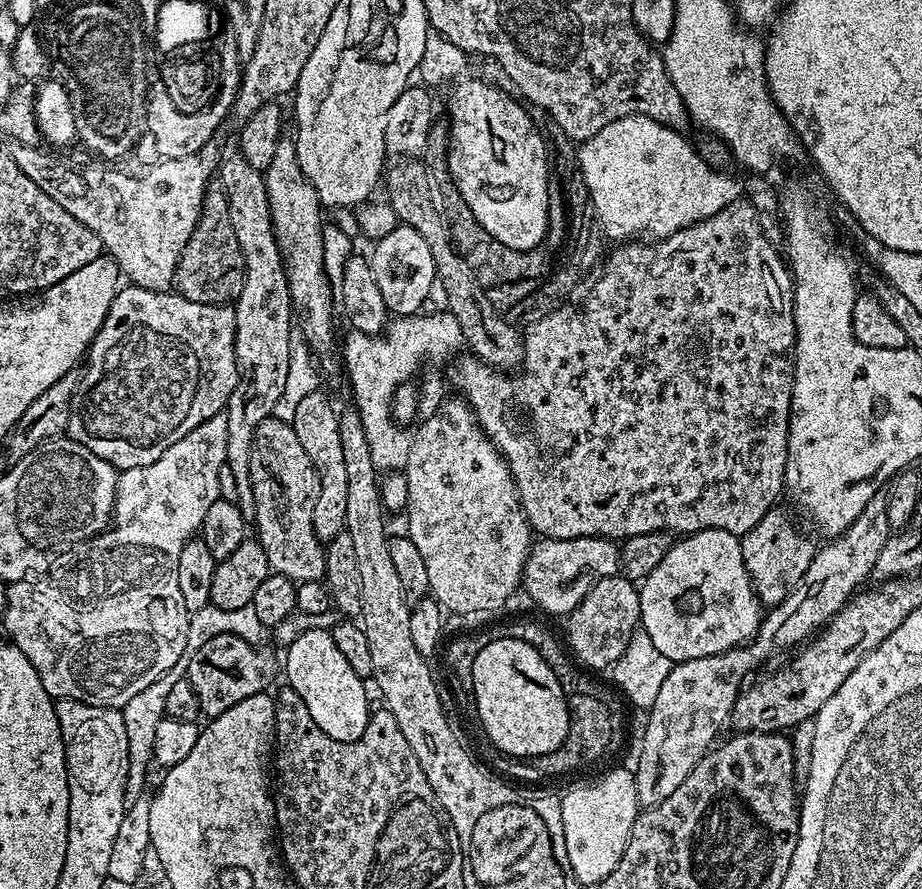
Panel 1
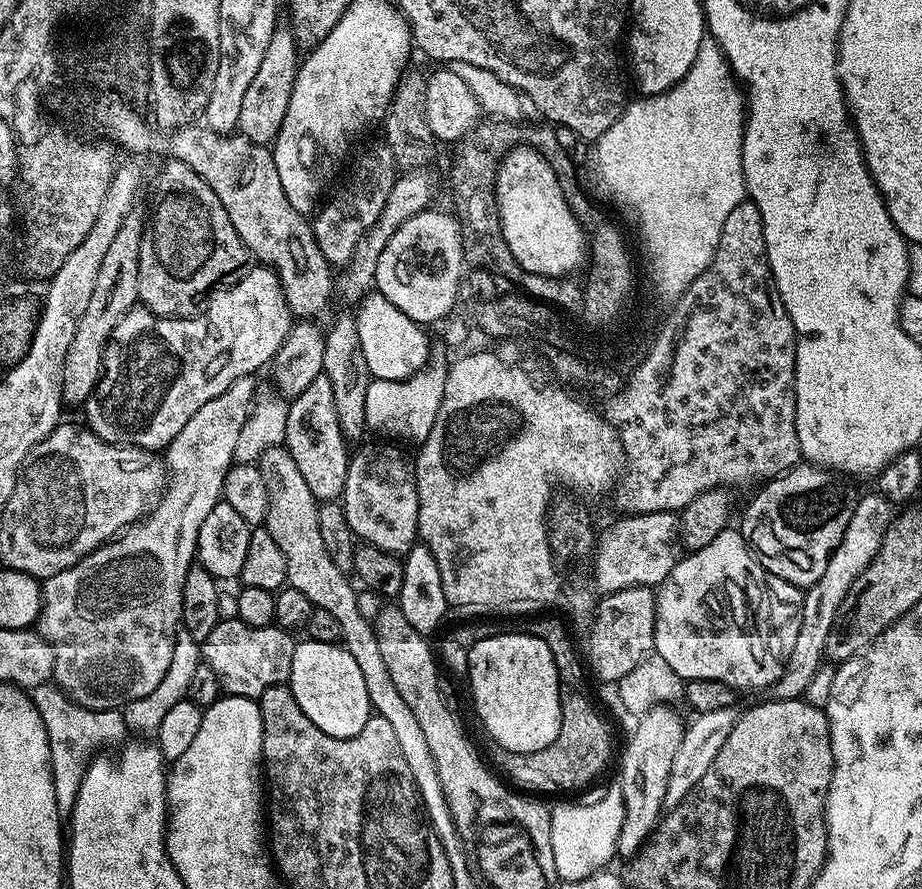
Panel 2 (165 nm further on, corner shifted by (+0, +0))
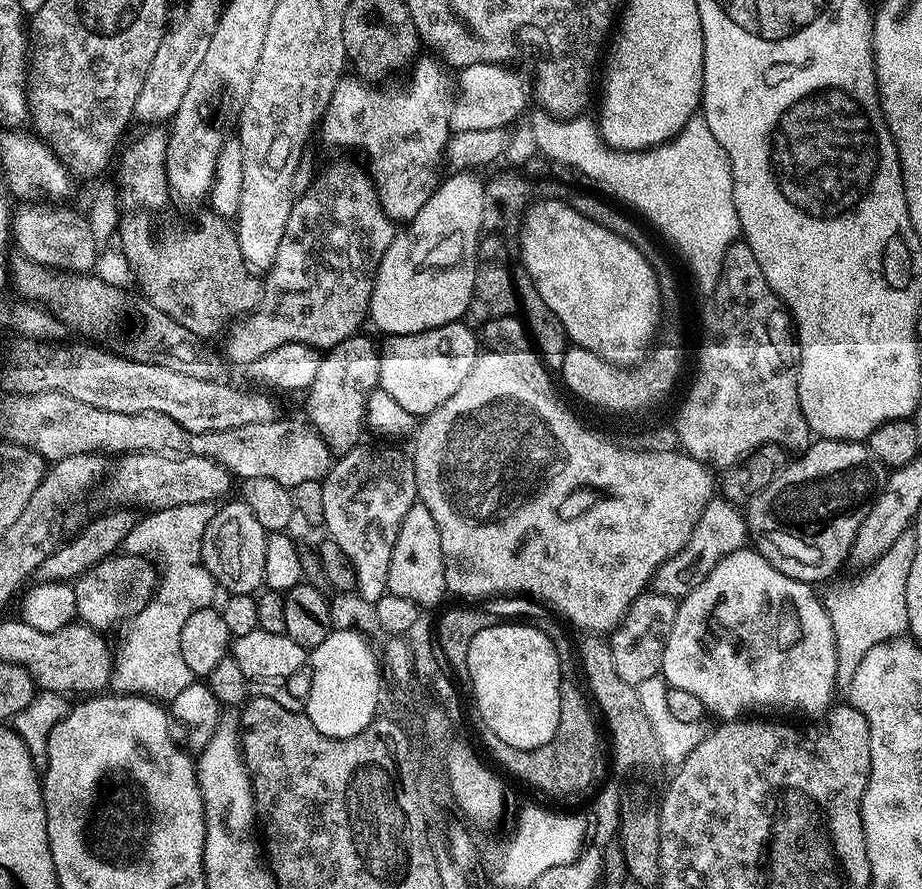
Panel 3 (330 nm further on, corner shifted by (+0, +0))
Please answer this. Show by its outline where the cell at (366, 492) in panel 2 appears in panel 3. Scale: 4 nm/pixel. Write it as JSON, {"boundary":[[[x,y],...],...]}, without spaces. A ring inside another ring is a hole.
{"boundary":[[[356,445],[339,457],[323,480],[327,535],[341,546],[358,574],[356,592],[373,605],[388,592],[390,557],[402,522],[417,503],[417,478],[411,455],[392,446]]]}

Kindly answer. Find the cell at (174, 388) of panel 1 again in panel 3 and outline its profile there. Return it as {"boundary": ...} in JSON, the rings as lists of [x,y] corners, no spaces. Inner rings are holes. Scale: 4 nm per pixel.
{"boundary":[[[336,160],[324,173],[317,175],[311,186],[295,197],[278,254],[274,254],[272,267],[266,273],[266,291],[269,297],[284,296],[280,312],[249,312],[227,329],[224,352],[236,364],[247,366],[258,358],[278,350],[278,346],[298,342],[317,350],[327,350],[338,342],[357,335],[360,323],[369,319],[368,303],[376,281],[376,271],[395,238],[397,225],[384,212],[376,193],[376,181],[369,169],[356,160]]]}

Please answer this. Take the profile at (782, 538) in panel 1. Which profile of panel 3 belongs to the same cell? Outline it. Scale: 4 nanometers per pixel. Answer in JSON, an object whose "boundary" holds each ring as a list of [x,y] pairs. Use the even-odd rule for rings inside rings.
{"boundary":[[[823,438],[813,439],[808,445],[805,452],[799,453],[788,465],[782,469],[774,478],[774,482],[770,482],[770,486],[766,486],[757,492],[746,505],[746,523],[748,525],[748,535],[750,537],[751,547],[762,554],[762,558],[766,558],[766,562],[770,562],[770,566],[774,566],[774,570],[778,570],[782,574],[786,574],[790,578],[800,580],[804,584],[813,586],[819,585],[819,580],[828,580],[840,567],[843,566],[844,560],[849,559],[852,543],[858,534],[858,526],[862,522],[862,518],[866,518],[866,514],[870,514],[870,506],[872,501],[876,499],[876,493],[882,487],[882,472],[875,460],[872,458],[871,452],[868,451],[867,443],[853,442],[851,440],[825,440]]]}

